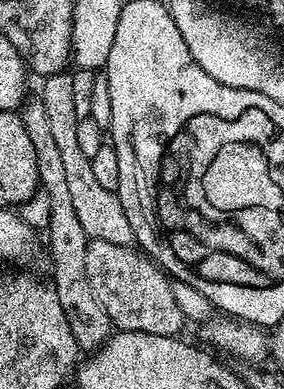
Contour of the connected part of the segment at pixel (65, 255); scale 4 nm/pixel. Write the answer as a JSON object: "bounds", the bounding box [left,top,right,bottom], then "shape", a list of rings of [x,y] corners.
{"bounds":[20,98,112,354],"shape":[[[40,98],[27,99],[20,109],[20,115],[29,137],[32,138],[33,149],[36,150],[36,170],[41,191],[50,195],[50,272],[54,275],[52,286],[56,290],[56,298],[60,298],[60,306],[64,306],[72,338],[76,338],[83,353],[90,354],[101,348],[112,335],[108,314],[104,306],[100,306],[96,294],[92,294],[92,282],[88,282],[90,240],[84,226],[80,226],[80,218],[76,218],[75,208],[72,207],[72,198],[68,195],[68,181],[64,175],[64,161],[60,159],[60,146],[56,146],[56,138],[52,138],[48,110],[44,110],[44,102]]]}

